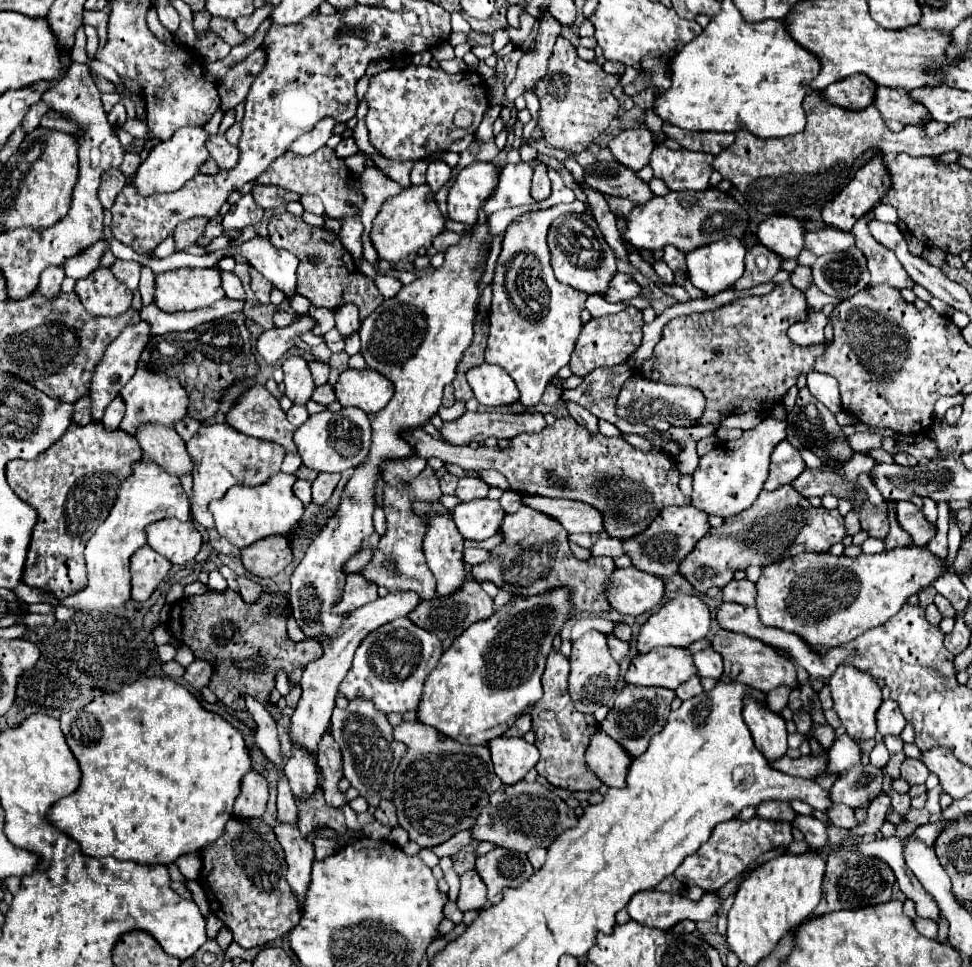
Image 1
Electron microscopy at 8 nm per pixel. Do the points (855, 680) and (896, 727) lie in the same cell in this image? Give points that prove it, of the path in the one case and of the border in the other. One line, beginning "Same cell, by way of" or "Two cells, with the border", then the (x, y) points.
Two cells, with the border (878, 732), (876, 714), (877, 709), (879, 709), (879, 707), (881, 706), (882, 699)

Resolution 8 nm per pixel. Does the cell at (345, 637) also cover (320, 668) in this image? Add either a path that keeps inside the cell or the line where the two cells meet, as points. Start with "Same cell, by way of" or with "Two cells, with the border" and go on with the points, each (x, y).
Same cell, by way of (335, 653)

